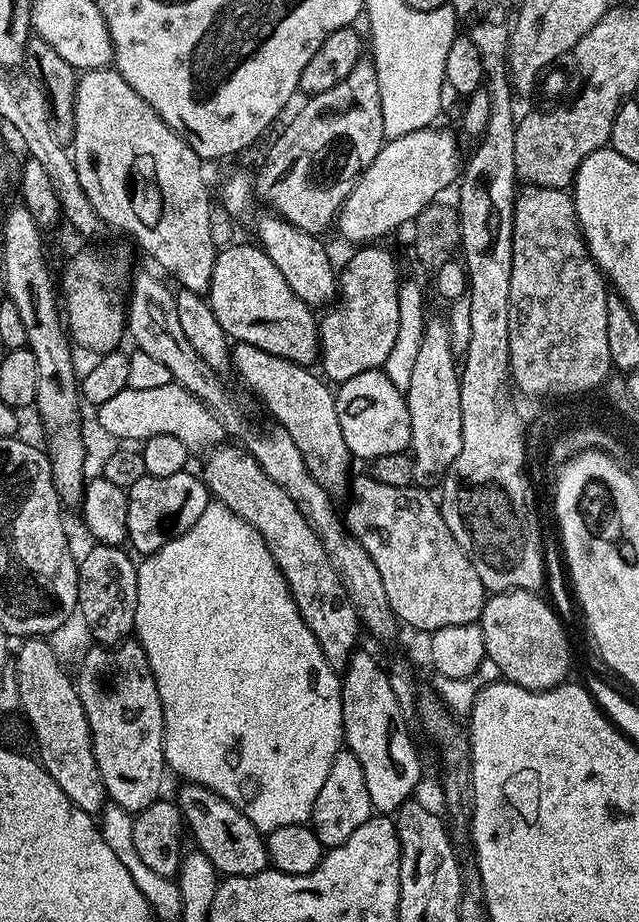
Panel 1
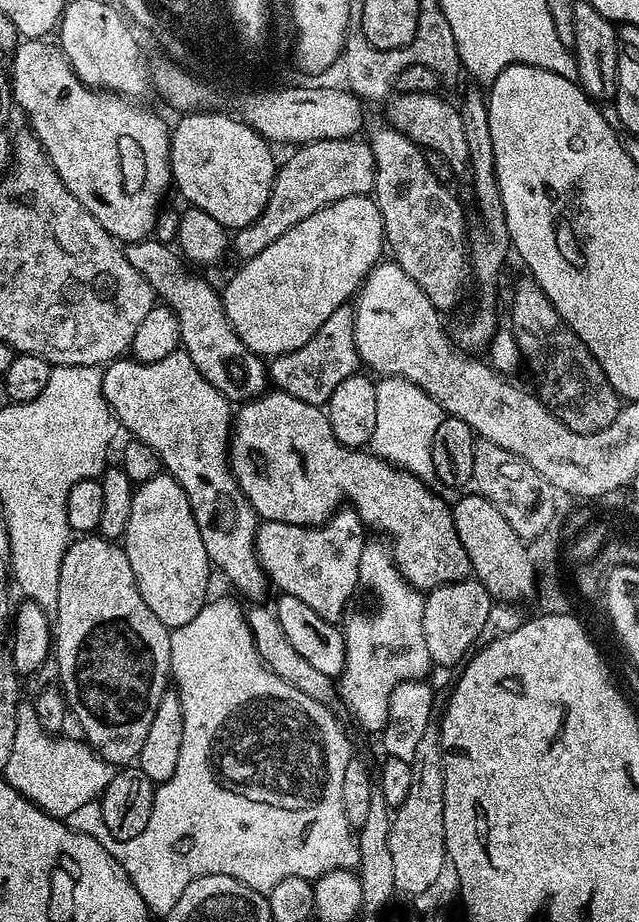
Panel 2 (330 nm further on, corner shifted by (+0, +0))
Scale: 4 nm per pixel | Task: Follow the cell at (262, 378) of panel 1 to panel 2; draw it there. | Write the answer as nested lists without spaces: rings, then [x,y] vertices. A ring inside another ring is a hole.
[[[157,238],[139,240],[133,244],[124,244],[126,262],[134,266],[150,282],[152,291],[169,308],[174,310],[180,327],[180,342],[183,351],[188,353],[190,362],[229,402],[247,402],[263,393],[270,376],[261,357],[253,354],[232,329],[226,318],[221,293],[216,292],[198,276],[187,276],[185,265],[175,251],[171,252]]]

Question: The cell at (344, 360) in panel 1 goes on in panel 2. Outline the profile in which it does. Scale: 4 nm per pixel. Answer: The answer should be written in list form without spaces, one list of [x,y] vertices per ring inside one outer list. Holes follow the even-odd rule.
[[[345,306],[334,310],[334,314],[330,314],[330,318],[322,322],[322,326],[318,326],[318,334],[314,334],[314,338],[310,338],[306,346],[288,352],[285,356],[275,357],[270,364],[270,380],[279,391],[298,398],[298,402],[310,402],[317,406],[324,406],[327,405],[330,394],[334,394],[334,390],[342,382],[346,382],[346,378],[357,375],[360,367],[360,355],[354,342],[354,312],[351,307]]]

